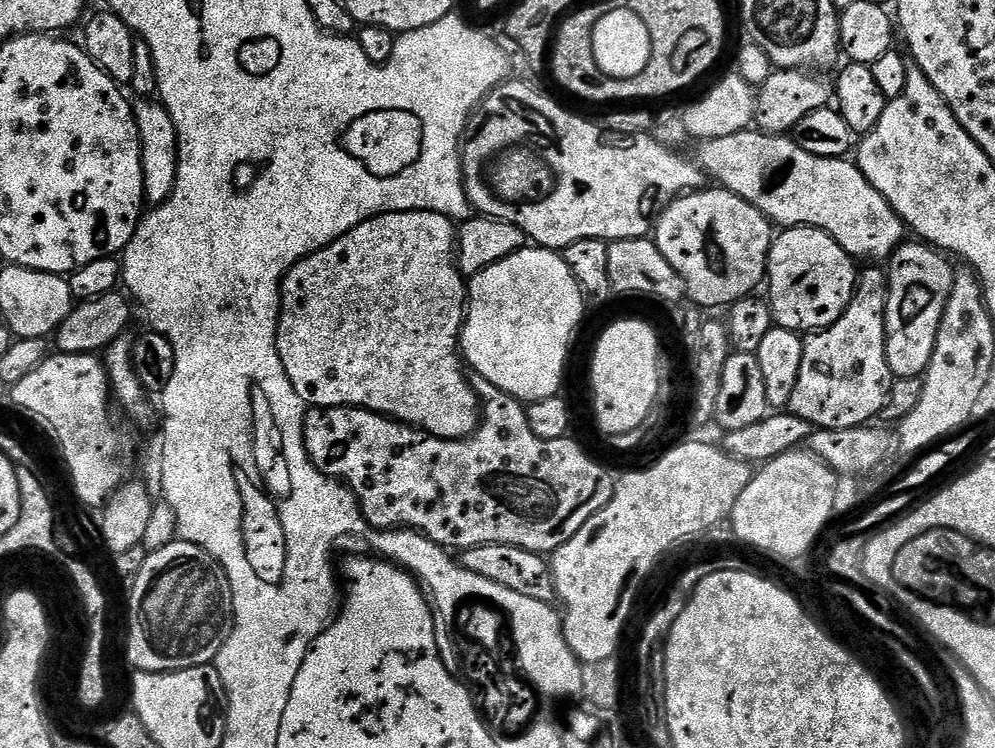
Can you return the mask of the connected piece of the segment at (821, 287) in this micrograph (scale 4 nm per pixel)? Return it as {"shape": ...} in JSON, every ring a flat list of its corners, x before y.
{"shape":[[784,228,783,231,773,239,772,248,768,252,768,270,766,273,766,288,768,284,768,293,766,299,772,306,772,319,779,327,789,328,791,332,799,332,801,334,811,334,817,330,829,328,834,322,838,322,838,318,842,318,842,314,846,310,846,306,852,301,852,295,856,293,856,281,858,279,857,261,846,250,842,250,842,246,838,246,838,242,834,242,834,238,830,234,826,234,820,228]]}

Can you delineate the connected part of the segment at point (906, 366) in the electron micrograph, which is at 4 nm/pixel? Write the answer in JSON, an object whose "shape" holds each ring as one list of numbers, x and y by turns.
{"shape":[[905,242,892,253,886,275,888,277,888,305,884,311,884,329,886,330,886,358,896,378,923,377,928,371,928,363,934,354,934,342,938,326,942,322,944,307,952,289,954,268,948,265,949,257,945,253,924,242]]}

